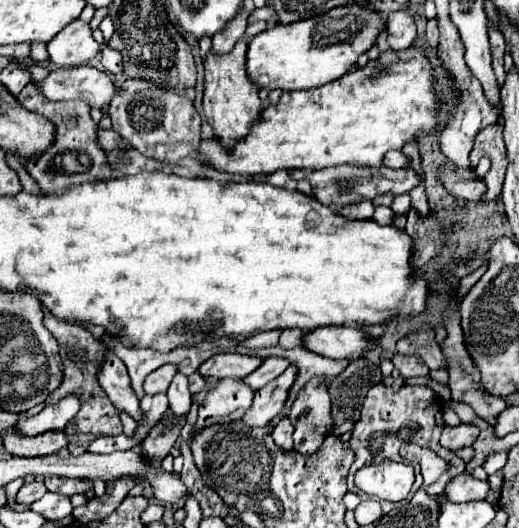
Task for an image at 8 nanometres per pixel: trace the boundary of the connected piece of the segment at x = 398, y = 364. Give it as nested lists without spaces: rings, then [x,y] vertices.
[[[394,356],[392,358],[394,368],[400,372],[402,378],[416,378],[416,376],[428,376],[428,366],[424,366],[418,358],[408,358],[408,356]]]

